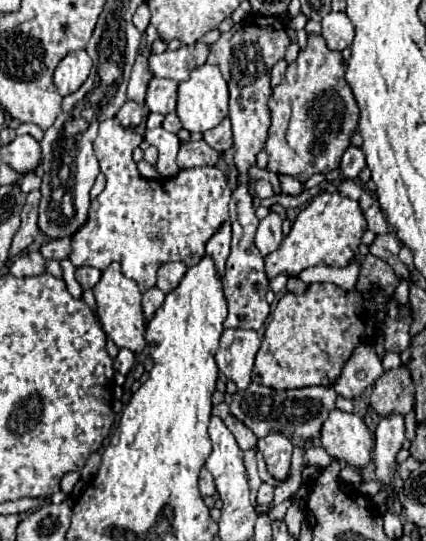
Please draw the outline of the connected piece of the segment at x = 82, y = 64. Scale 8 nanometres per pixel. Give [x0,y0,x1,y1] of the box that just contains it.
[53,51,93,97]

